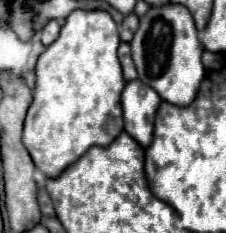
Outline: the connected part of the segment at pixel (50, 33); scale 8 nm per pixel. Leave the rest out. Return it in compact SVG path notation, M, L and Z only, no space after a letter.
M57 19L47 21L47 25L41 29L41 43L43 43L43 45L53 43L53 41L57 39L57 35L59 35L59 29L61 29L61 25L59 25Z

